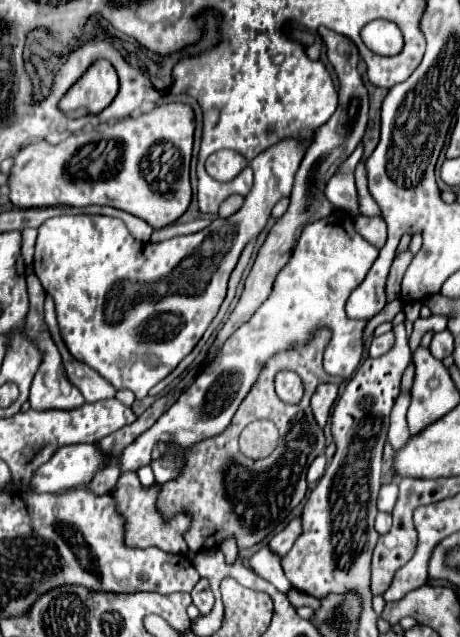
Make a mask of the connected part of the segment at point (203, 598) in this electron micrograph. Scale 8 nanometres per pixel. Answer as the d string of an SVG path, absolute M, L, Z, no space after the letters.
M200 579L196 583L196 589L192 589L192 599L194 599L194 605L198 607L198 611L202 615L208 615L212 611L212 605L214 605L214 595L210 591L210 585L206 579Z

